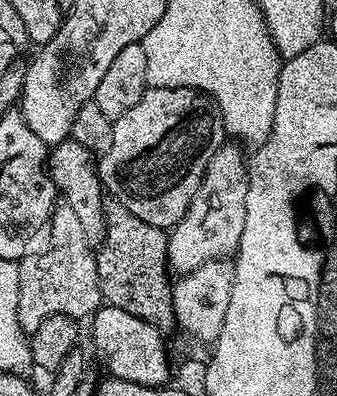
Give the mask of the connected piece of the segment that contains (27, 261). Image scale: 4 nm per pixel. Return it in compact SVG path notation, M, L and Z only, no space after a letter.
M67 203L57 204L53 208L50 224L46 229L47 233L48 249L42 250L41 253L29 252L18 262L20 266L18 271L18 323L29 335L38 331L38 323L42 323L42 319L48 319L50 315L88 319L102 304L93 242L89 241L86 231L82 231L81 221L76 218L74 210Z

